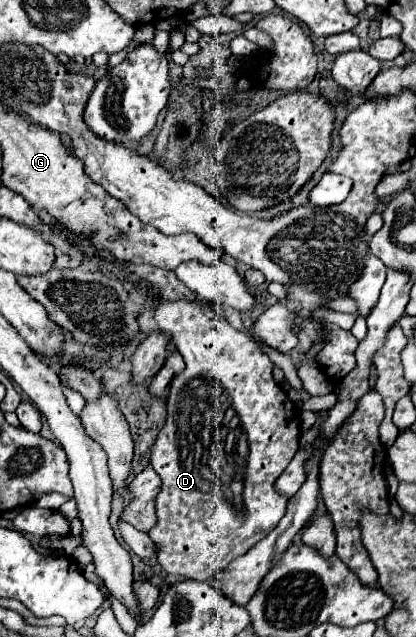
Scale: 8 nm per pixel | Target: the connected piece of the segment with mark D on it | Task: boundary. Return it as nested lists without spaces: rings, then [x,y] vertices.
[[[139,284],[139,288],[157,326],[171,332],[171,340],[175,340],[185,360],[185,370],[175,376],[175,384],[171,382],[167,422],[151,448],[149,464],[163,480],[163,486],[157,496],[157,524],[149,530],[149,536],[157,546],[157,560],[169,576],[211,584],[215,572],[243,556],[285,516],[289,498],[275,490],[275,480],[299,450],[301,418],[297,406],[275,384],[273,362],[259,350],[259,344],[223,322],[215,304],[201,308],[197,300],[161,302],[145,292],[145,284]]]

